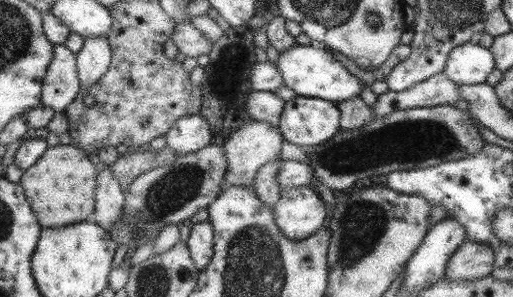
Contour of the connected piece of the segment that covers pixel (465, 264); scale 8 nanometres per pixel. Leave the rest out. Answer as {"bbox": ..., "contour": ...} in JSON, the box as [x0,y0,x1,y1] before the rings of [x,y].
{"bbox":[447,242,497,281],"contour":[[[466,242],[451,257],[447,266],[447,279],[465,281],[465,279],[485,279],[497,265],[494,250],[478,242]]]}

